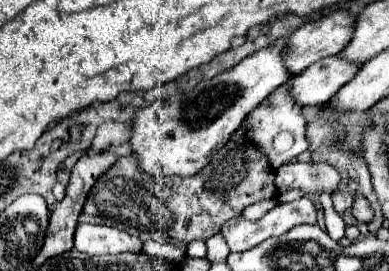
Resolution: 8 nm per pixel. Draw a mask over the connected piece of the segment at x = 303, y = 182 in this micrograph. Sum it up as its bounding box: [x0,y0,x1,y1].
[276,163,338,195]

